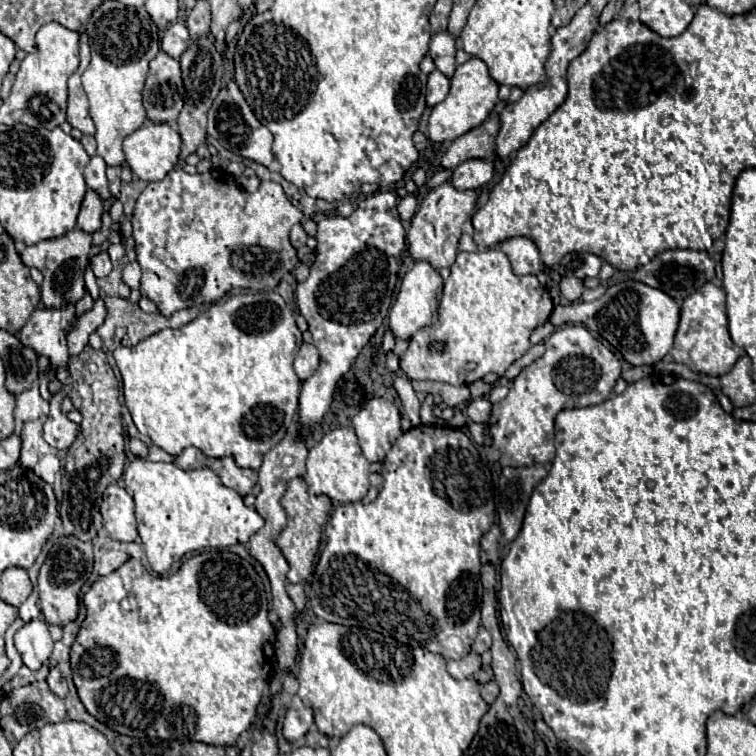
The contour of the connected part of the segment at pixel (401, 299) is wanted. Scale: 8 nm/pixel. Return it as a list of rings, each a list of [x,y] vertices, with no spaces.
[[[417,260],[415,266],[403,276],[397,300],[395,300],[395,304],[393,304],[391,312],[389,312],[389,328],[395,334],[395,338],[409,340],[419,328],[429,326],[433,322],[433,318],[437,316],[441,290],[443,290],[441,274],[429,262]]]

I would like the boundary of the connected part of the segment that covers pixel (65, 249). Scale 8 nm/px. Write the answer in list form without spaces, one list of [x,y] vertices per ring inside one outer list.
[[[73,228],[65,236],[43,240],[43,242],[39,242],[35,246],[27,246],[27,248],[23,248],[19,252],[21,262],[27,268],[37,268],[45,276],[43,286],[41,286],[43,306],[57,308],[57,306],[63,306],[63,304],[69,304],[69,302],[75,304],[85,294],[83,272],[85,272],[85,268],[89,264],[89,260],[87,260],[89,248],[91,248],[91,234],[89,232],[83,232],[79,228]]]

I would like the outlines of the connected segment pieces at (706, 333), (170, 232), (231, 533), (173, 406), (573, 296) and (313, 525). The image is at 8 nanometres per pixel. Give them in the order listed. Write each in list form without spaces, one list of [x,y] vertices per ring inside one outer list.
[[[707,282],[683,302],[681,320],[679,320],[679,328],[675,334],[675,344],[663,360],[685,364],[691,370],[703,372],[709,376],[723,376],[735,366],[735,362],[741,356],[745,356],[745,350],[733,344],[729,330],[727,330],[725,292],[723,288],[717,288],[715,284]]]
[[[171,170],[161,182],[149,182],[137,198],[133,210],[133,238],[137,262],[141,264],[141,294],[151,298],[163,316],[177,310],[219,300],[233,288],[271,290],[291,272],[299,260],[289,242],[289,230],[301,220],[301,212],[287,200],[277,182],[263,182],[257,192],[247,192],[237,186],[235,178],[223,170],[219,174],[187,174]]]
[[[135,458],[123,472],[125,490],[135,500],[139,536],[151,568],[165,574],[185,554],[201,548],[247,544],[263,526],[257,510],[247,508],[239,494],[225,488],[219,476],[209,470],[179,470],[175,464]]]
[[[259,292],[259,294],[231,296],[223,304],[213,304],[209,310],[201,312],[189,324],[185,324],[185,326],[181,326],[177,330],[165,328],[165,330],[145,338],[143,342],[131,346],[131,348],[121,346],[119,350],[113,352],[113,356],[115,356],[115,362],[117,362],[117,366],[121,370],[121,376],[123,376],[123,394],[125,394],[125,404],[127,404],[127,408],[131,412],[131,418],[133,418],[137,430],[141,434],[149,436],[155,446],[163,448],[165,452],[169,452],[173,456],[177,456],[187,446],[195,446],[205,456],[211,456],[211,458],[233,456],[237,466],[257,470],[261,466],[261,462],[263,462],[263,456],[279,442],[279,438],[283,438],[283,434],[293,424],[293,416],[297,412],[297,398],[299,398],[299,390],[301,390],[301,380],[297,378],[297,374],[293,370],[293,358],[295,358],[297,350],[299,350],[299,344],[301,344],[301,332],[299,332],[299,328],[295,324],[293,312],[285,304],[285,300],[277,292]]]
[[[561,278],[561,294],[569,302],[577,302],[581,298],[583,290],[585,290],[583,280],[579,280],[579,278]]]
[[[293,478],[287,482],[287,490],[281,498],[281,506],[287,512],[287,526],[281,530],[275,544],[279,546],[279,550],[283,552],[283,556],[287,558],[287,562],[291,566],[287,580],[293,584],[299,584],[313,572],[315,554],[319,550],[322,530],[330,517],[332,503],[325,495],[309,496],[307,484],[303,486],[303,478]]]

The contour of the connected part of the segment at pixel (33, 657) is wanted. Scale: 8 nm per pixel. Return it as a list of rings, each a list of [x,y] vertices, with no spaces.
[[[35,618],[15,634],[15,648],[29,670],[39,670],[53,652],[53,640],[47,622]]]

